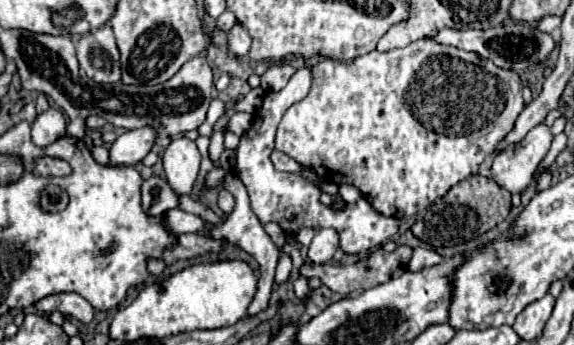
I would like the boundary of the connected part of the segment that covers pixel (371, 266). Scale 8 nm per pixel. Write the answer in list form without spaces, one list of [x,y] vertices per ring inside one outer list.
[[[400,245],[396,251],[392,253],[386,253],[382,249],[374,251],[368,259],[362,259],[358,263],[352,263],[352,265],[316,265],[316,263],[304,263],[300,267],[300,275],[310,279],[310,277],[318,277],[322,281],[322,285],[330,287],[332,291],[338,291],[342,295],[348,295],[348,293],[356,293],[356,291],[364,291],[364,289],[370,289],[374,285],[380,285],[380,283],[386,283],[394,277],[400,277],[404,271],[406,271],[406,265],[410,261],[410,253],[412,249],[406,247],[406,245]]]

